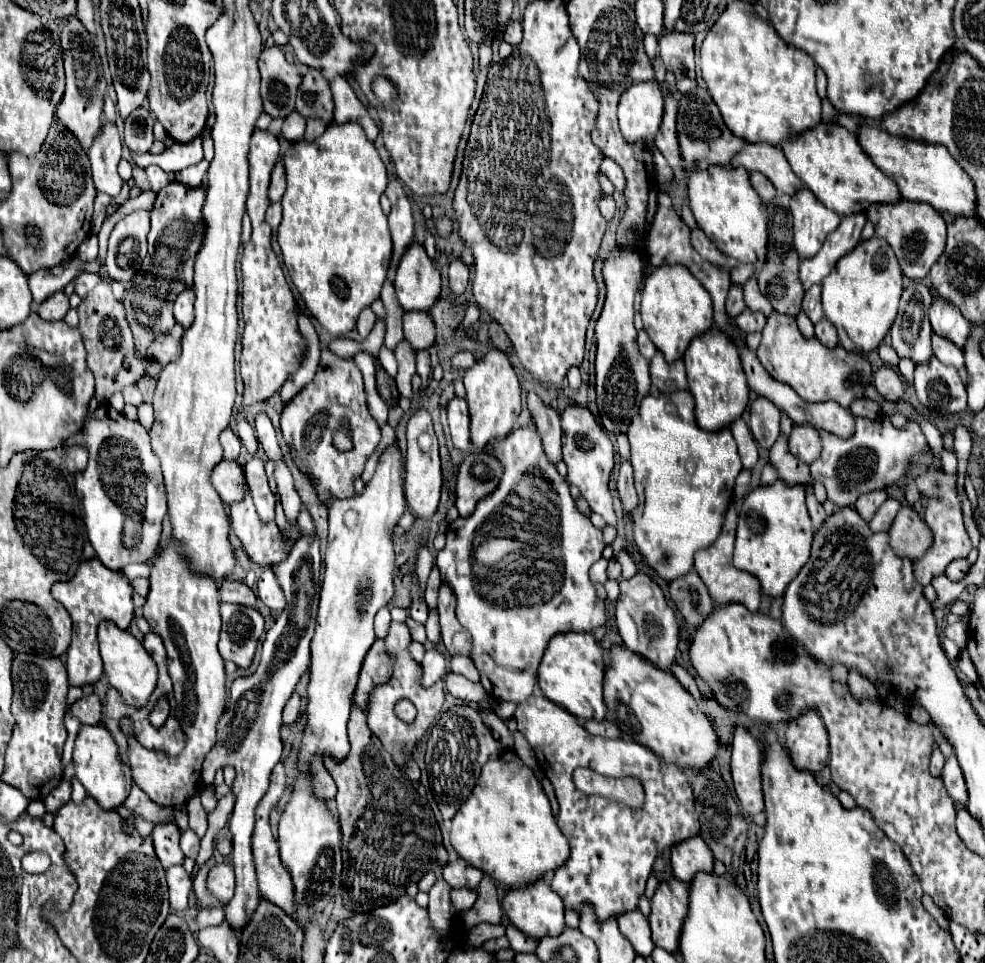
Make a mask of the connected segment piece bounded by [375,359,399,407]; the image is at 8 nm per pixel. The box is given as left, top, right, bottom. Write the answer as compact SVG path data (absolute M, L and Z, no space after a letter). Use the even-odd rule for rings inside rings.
M375 359L375 367L377 367L377 391L381 395L381 399L385 403L389 403L389 407L393 407L399 399L399 391L397 391L397 385L395 385L395 379L387 375L387 371L381 367L379 359Z

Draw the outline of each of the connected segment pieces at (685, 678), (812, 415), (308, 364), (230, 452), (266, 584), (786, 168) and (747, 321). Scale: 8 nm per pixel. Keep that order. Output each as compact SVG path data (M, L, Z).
M673 665L673 669L671 669L671 673L677 677L677 681L695 697L695 701L699 701L701 699L701 693L699 693L699 689L697 689L697 683L695 683L695 679L681 667L681 665Z
M739 347L739 355L741 355L741 363L743 363L743 369L745 369L747 383L749 383L751 391L755 391L757 395L763 395L763 397L767 397L769 401L773 401L781 411L785 411L785 413L791 417L793 423L797 423L797 425L805 425L805 423L807 423L807 425L813 425L813 427L817 427L817 429L835 433L835 435L839 435L839 437L851 437L851 433L855 433L855 419L853 419L853 415L851 415L847 409L843 409L841 405L837 405L835 401L807 403L807 401L803 401L803 399L793 391L791 385L785 385L785 383L781 383L781 381L769 377L769 373L761 367L757 355L755 355L751 349Z
M302 312L301 317L299 317L299 329L301 329L301 335L305 341L305 351L303 351L301 365L299 365L297 373L281 387L283 403L293 399L293 395L297 395L315 377L317 365L319 365L319 355L321 355L319 337L317 337L317 331L315 331L311 319Z
M225 429L225 431L221 431L219 441L221 441L221 447L223 447L223 459L237 459L239 449L241 449L239 437L231 429Z
M267 567L259 581L257 581L257 595L261 597L261 601L271 609L271 611L283 611L285 609L285 593L277 581L277 575L271 567Z
M747 143L745 149L731 161L731 165L745 167L749 173L763 173L781 193L793 195L797 189L803 189L803 181L793 173L785 153L769 143Z
M745 309L741 315L737 315L735 317L735 321L737 321L737 325L739 325L739 329L743 331L743 333L755 333L755 331L761 331L763 327L765 327L765 315L761 313L761 311L751 311L751 309Z

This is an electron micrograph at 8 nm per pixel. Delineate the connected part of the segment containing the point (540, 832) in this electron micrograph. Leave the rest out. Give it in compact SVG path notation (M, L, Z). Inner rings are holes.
M515 751L483 767L471 797L453 817L451 845L461 859L507 887L523 887L569 857L567 839L555 823L541 783Z

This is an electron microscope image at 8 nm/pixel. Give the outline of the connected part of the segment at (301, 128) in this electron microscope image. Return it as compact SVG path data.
M293 111L289 117L285 117L283 129L281 129L283 137L289 139L289 141L299 141L299 139L303 139L303 135L305 135L305 123L307 123L307 119L301 117L301 113Z

